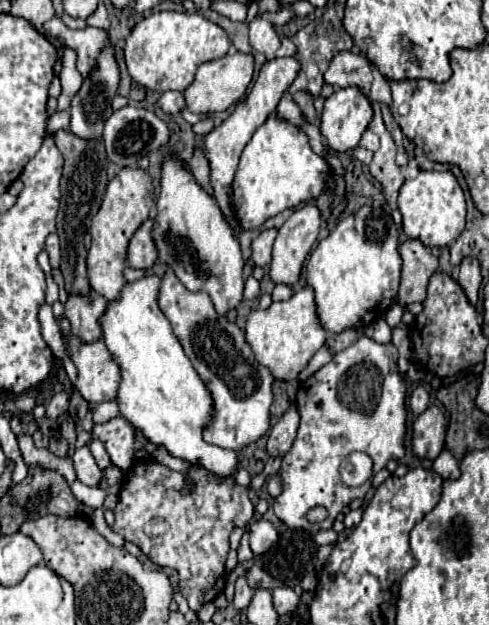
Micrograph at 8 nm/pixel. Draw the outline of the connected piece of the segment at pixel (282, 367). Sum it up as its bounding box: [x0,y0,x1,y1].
[245,287,327,381]

